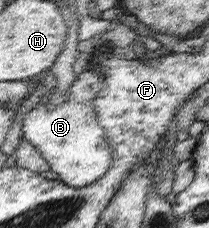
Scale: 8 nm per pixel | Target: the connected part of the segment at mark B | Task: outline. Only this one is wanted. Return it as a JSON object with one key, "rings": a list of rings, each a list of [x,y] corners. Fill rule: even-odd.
{"rings":[[[51,96],[47,100],[47,104],[41,105],[41,102],[31,112],[23,114],[23,139],[30,144],[35,145],[35,149],[44,156],[44,159],[50,164],[50,170],[56,172],[58,179],[62,183],[70,187],[83,188],[100,179],[111,166],[113,157],[113,147],[109,145],[109,137],[105,133],[104,128],[97,120],[97,113],[93,107],[93,101],[85,101],[85,103],[77,103],[75,101],[67,101],[59,106],[50,104]]]}

